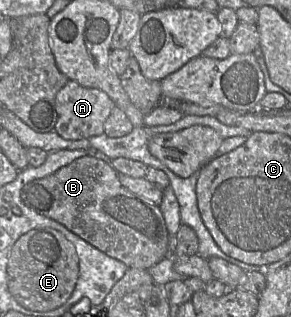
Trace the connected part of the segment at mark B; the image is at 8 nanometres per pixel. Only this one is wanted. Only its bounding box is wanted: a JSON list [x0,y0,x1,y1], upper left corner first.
[21,155,169,270]

